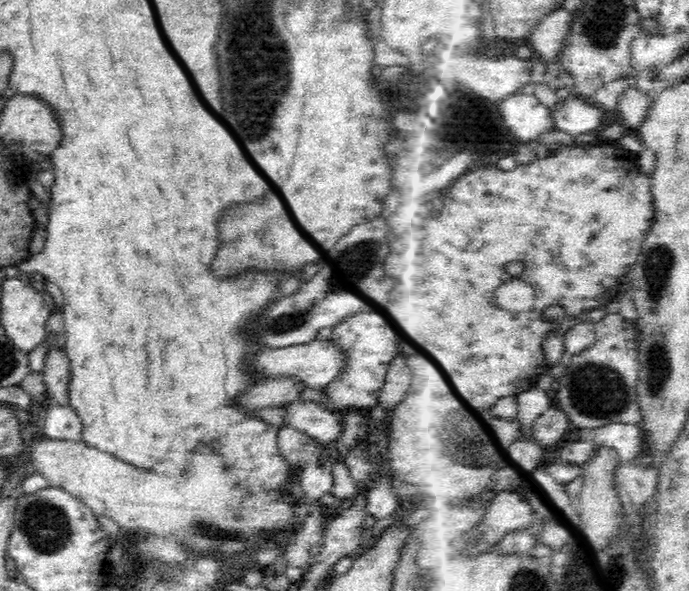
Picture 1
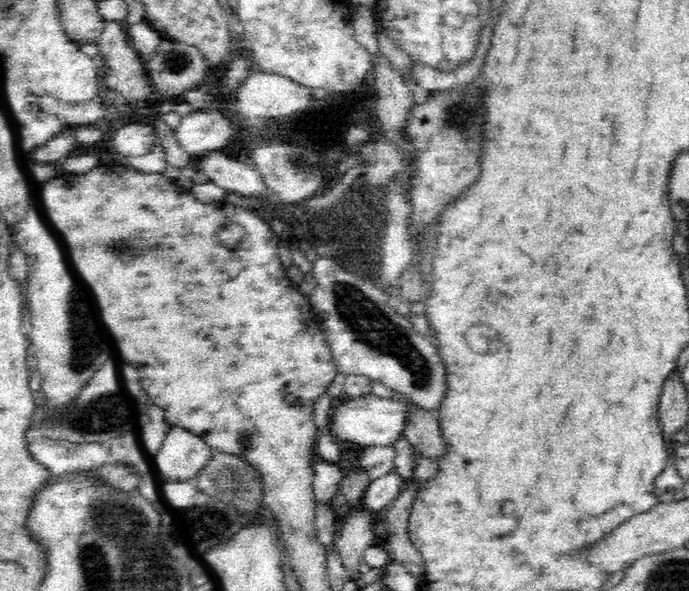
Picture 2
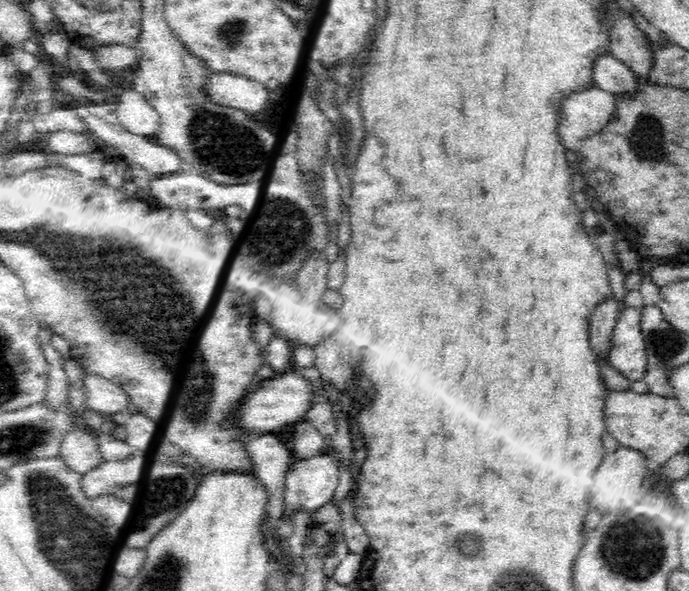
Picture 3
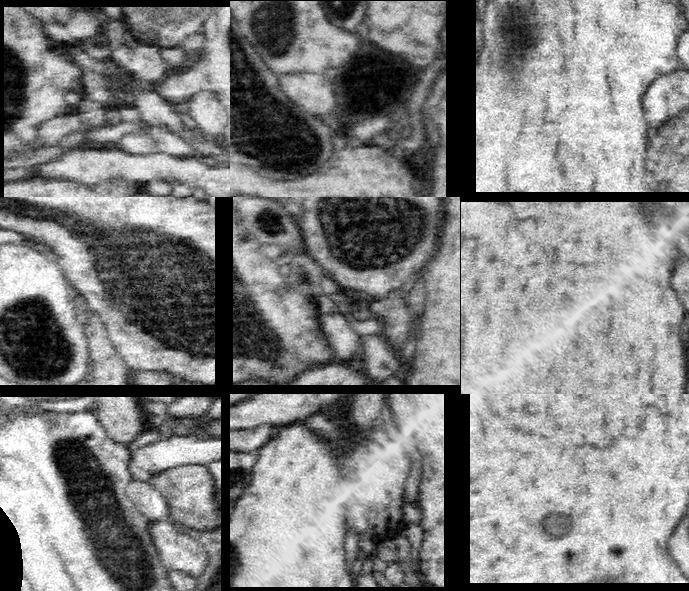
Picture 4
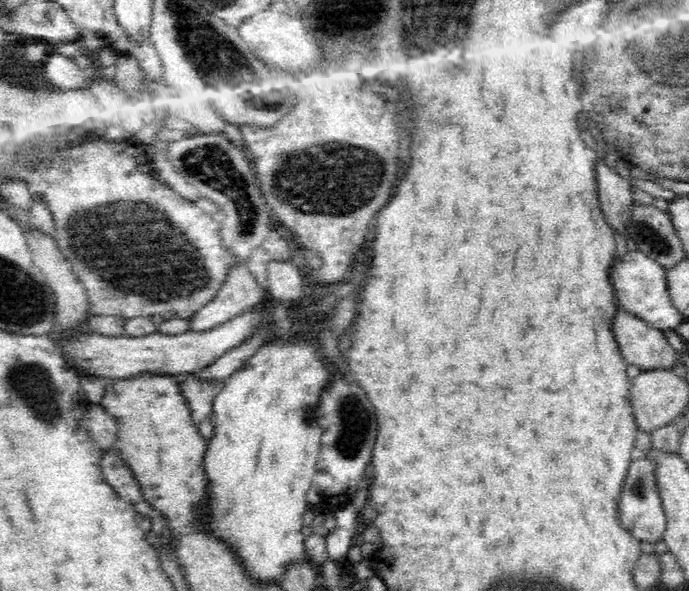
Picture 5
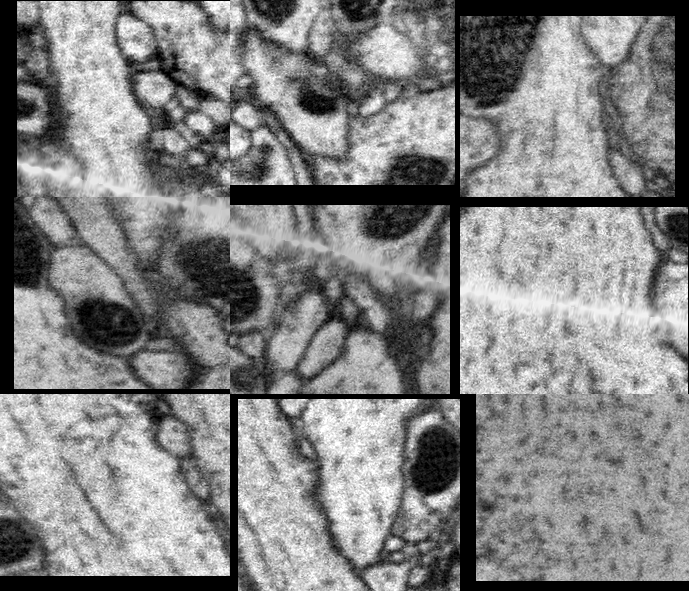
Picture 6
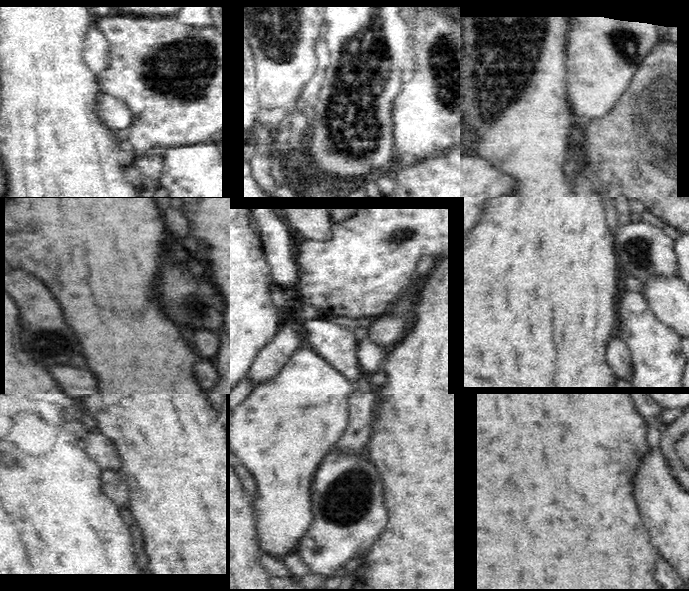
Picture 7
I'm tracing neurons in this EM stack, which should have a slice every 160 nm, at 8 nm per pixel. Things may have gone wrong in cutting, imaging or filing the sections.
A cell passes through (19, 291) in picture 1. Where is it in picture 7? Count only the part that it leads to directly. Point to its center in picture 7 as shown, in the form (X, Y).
(657, 362)

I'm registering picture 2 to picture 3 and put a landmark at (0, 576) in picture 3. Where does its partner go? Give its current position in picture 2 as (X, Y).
(40, 551)

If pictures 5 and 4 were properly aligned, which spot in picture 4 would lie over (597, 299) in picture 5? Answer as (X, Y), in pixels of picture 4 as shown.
(661, 357)

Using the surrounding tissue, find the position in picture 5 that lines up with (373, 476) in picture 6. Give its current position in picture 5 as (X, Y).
(288, 452)

